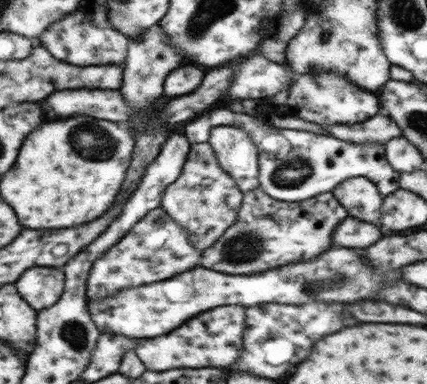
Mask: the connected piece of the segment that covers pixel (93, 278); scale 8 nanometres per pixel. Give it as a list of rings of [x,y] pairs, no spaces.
[[[163,208],[149,211],[114,245],[93,263],[87,279],[85,297],[88,301],[101,301],[129,287],[141,287],[171,279],[200,265],[201,250],[189,242],[189,234],[179,226]]]

